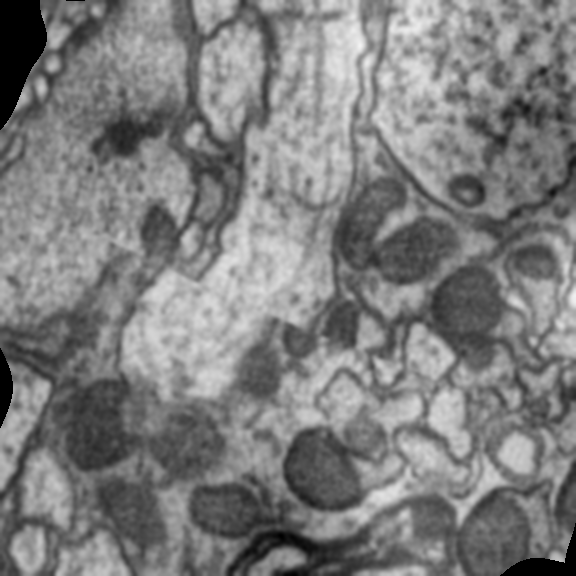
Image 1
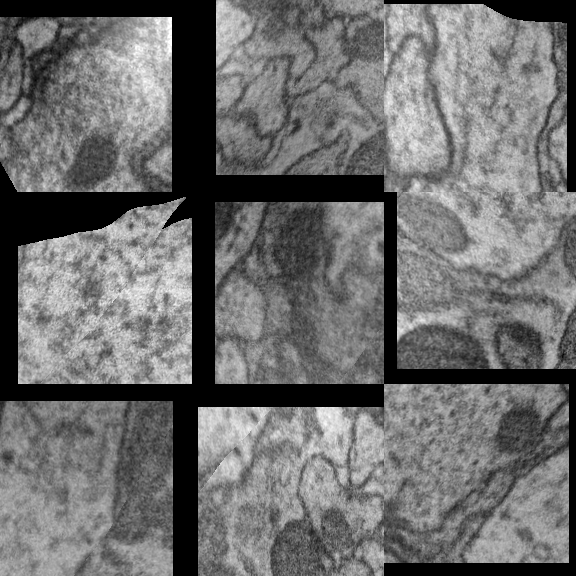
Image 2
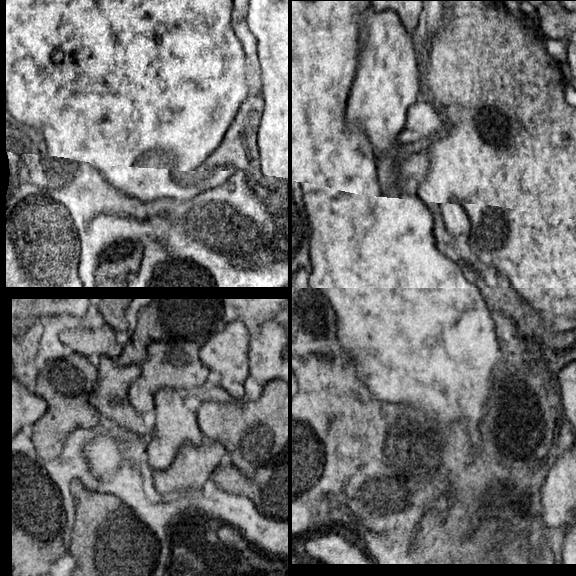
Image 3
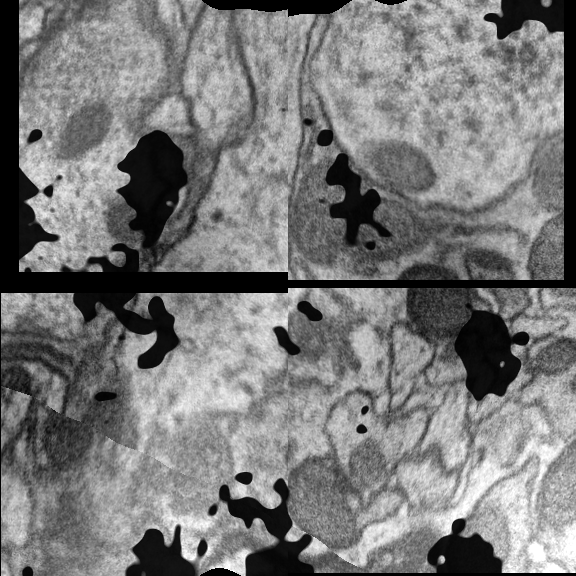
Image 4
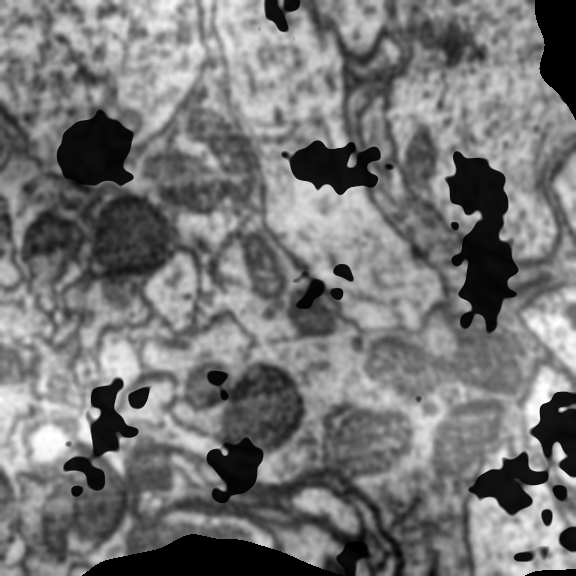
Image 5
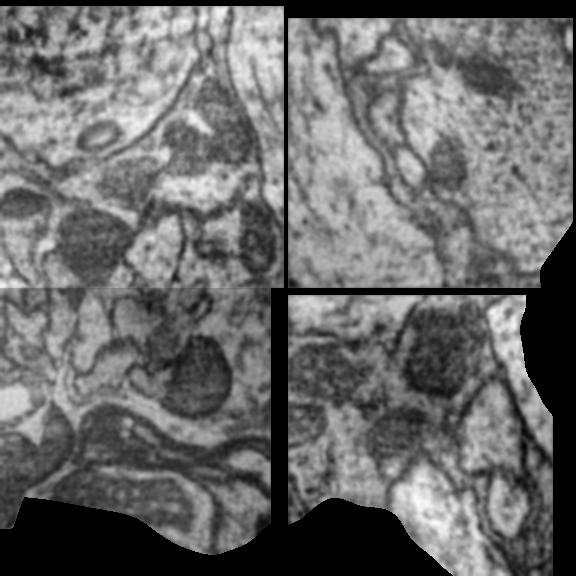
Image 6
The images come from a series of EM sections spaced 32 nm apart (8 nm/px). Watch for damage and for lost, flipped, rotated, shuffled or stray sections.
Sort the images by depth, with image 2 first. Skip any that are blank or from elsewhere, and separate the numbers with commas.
2, 4, 3, 6, 1, 5

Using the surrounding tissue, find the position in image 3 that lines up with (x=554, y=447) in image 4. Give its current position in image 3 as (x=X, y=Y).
(x=57, y=469)

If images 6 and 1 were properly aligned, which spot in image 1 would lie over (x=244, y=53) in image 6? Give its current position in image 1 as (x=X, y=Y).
(x=337, y=163)

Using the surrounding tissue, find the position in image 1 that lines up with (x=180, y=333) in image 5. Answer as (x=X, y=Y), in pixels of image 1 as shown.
(x=386, y=386)

